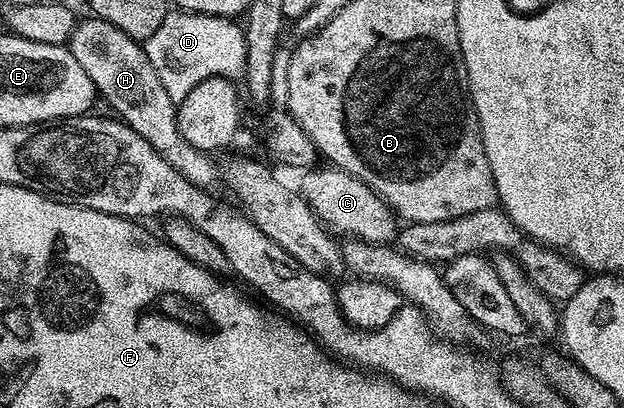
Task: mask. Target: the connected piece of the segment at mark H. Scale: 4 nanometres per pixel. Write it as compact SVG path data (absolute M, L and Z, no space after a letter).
M96 17L88 18L82 18L74 27L67 46L75 61L87 69L87 77L91 77L97 87L98 96L117 110L114 111L116 118L135 129L135 133L146 139L174 169L183 173L187 181L196 187L212 188L212 183L219 179L218 164L212 163L206 152L194 149L183 133L179 133L177 104L167 97L167 89L163 89L163 81L159 81L159 73L155 73L155 65L151 65L144 46L115 29L115 25Z

